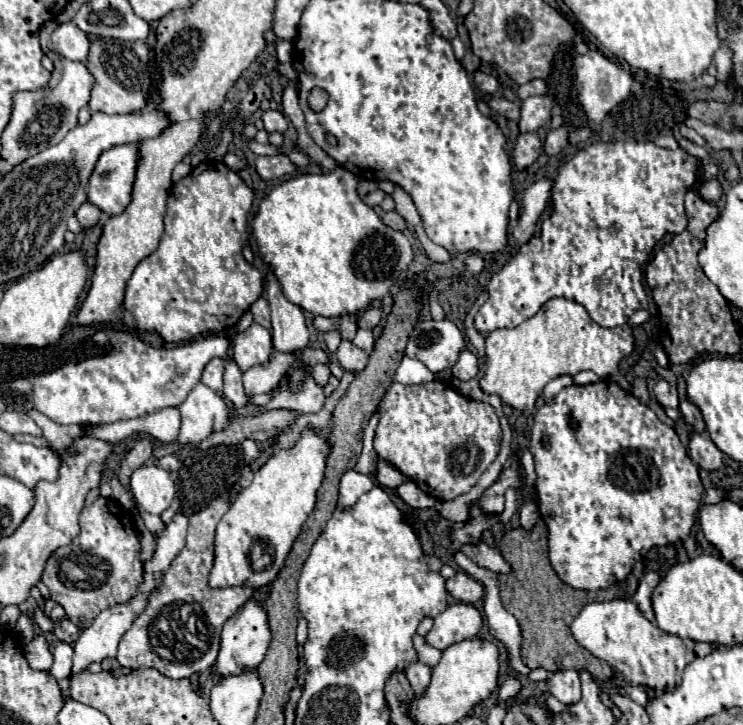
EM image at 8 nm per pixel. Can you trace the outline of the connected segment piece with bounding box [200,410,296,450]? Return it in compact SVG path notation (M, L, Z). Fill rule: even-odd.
M268 410L260 416L238 416L238 418L232 418L232 424L226 430L214 432L206 440L202 440L200 448L208 450L220 444L236 446L244 438L264 442L274 438L280 430L286 430L294 418L296 418L296 412L292 410Z

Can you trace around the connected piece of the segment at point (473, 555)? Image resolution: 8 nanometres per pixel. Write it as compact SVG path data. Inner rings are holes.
M484 542L478 544L478 546L466 544L466 546L462 546L462 552L470 560L474 560L478 566L488 568L488 570L492 570L496 574L508 574L510 572L510 564L502 558L502 554L496 548L490 548L488 544L484 544Z

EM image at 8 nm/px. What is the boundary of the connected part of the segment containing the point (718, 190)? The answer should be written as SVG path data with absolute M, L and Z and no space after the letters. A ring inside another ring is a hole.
M714 178L714 180L704 182L704 184L700 186L698 194L700 194L704 200L708 200L708 202L718 202L720 196L722 196L722 186L720 186L720 182Z

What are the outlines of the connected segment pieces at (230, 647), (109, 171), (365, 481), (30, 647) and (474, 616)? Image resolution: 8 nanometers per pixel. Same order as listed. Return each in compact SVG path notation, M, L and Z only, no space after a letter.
M250 598L244 606L238 608L238 612L222 628L222 644L220 644L220 654L216 660L218 676L240 672L240 668L256 668L268 650L270 638L272 634L268 626L268 614L258 600Z
M122 144L116 148L110 148L104 152L90 176L88 182L88 202L96 204L106 214L120 214L132 200L132 186L136 180L136 168L138 168L140 148L138 144Z
M348 470L342 480L340 480L340 506L348 506L354 504L364 492L368 492L368 488L372 488L374 482L370 476L360 474L356 470Z
M44 634L34 636L34 640L24 646L24 656L30 660L28 664L32 664L32 668L36 668L36 670L50 670L50 666L52 666L50 644L46 642Z
M454 602L434 618L434 628L426 634L426 642L438 650L446 650L456 642L476 636L482 622L482 614L472 604Z

